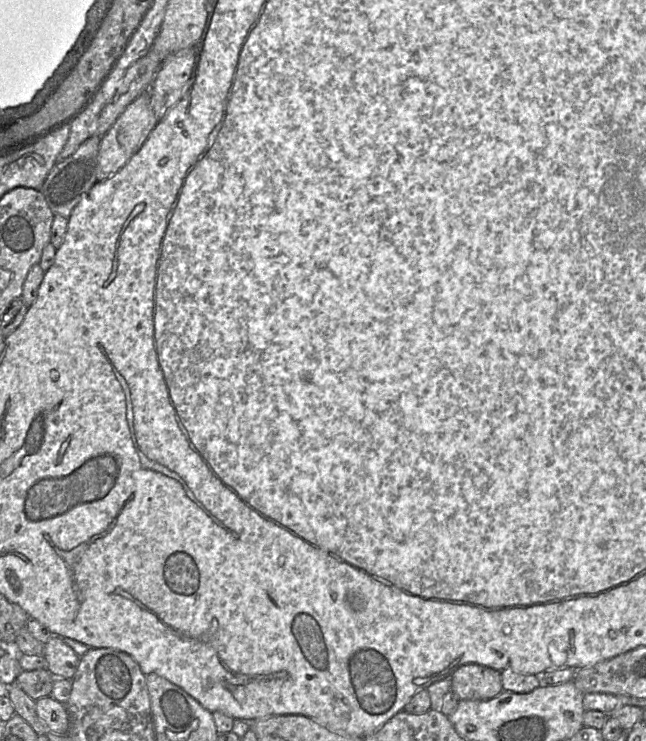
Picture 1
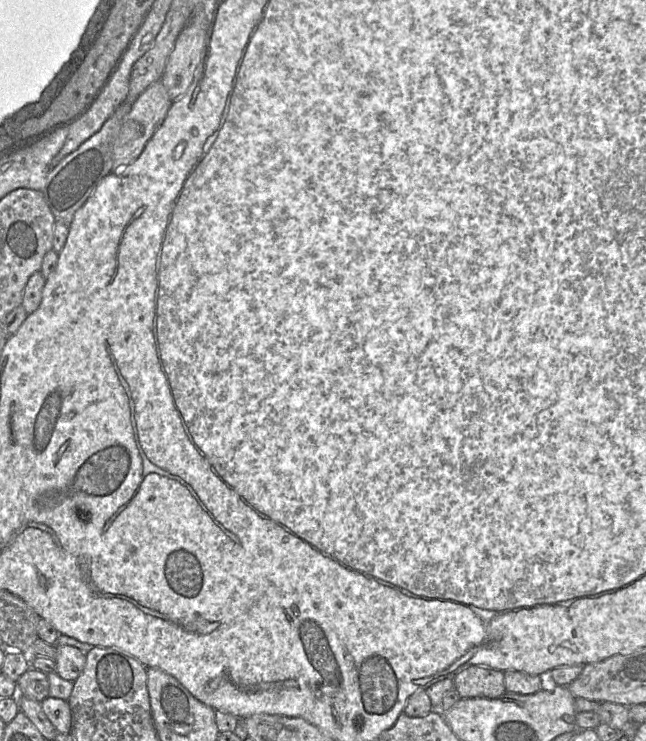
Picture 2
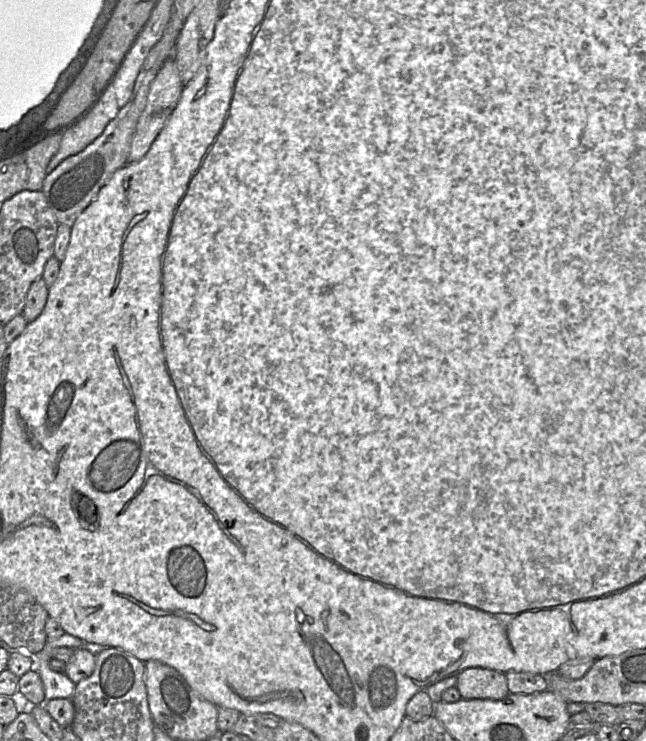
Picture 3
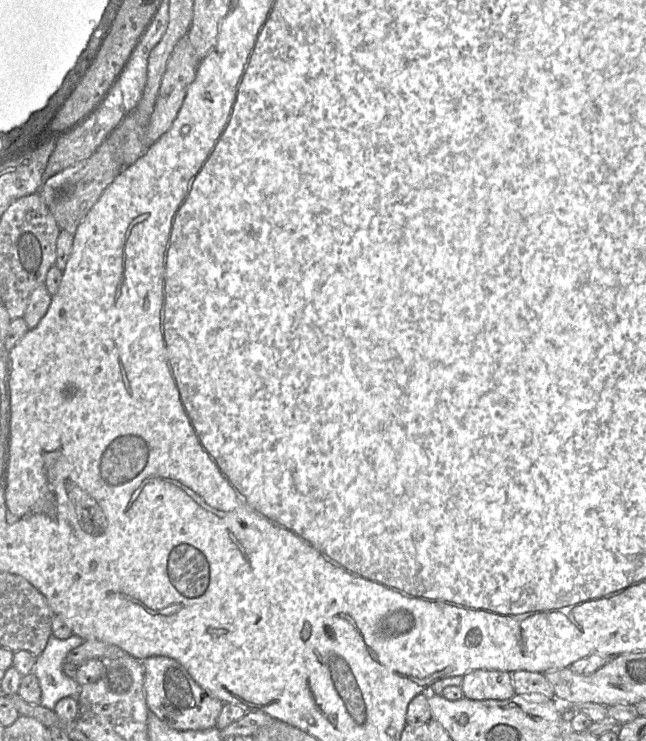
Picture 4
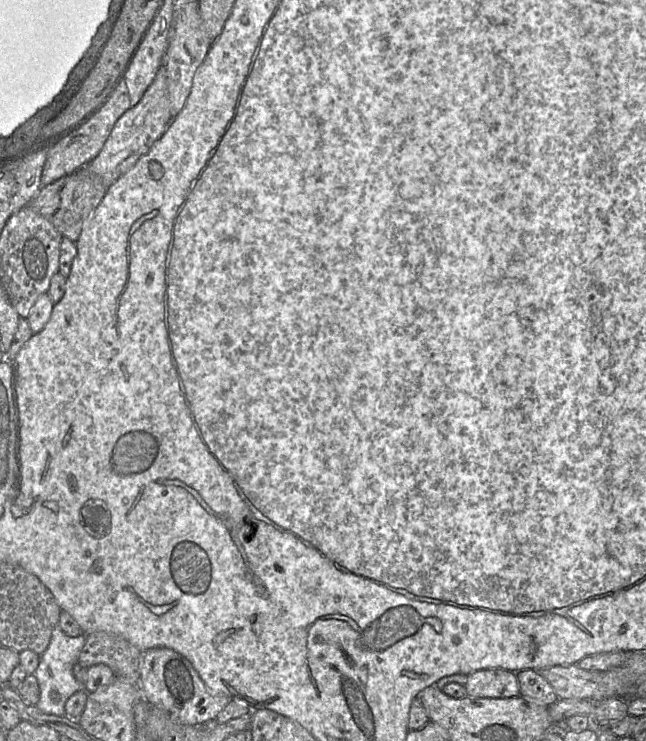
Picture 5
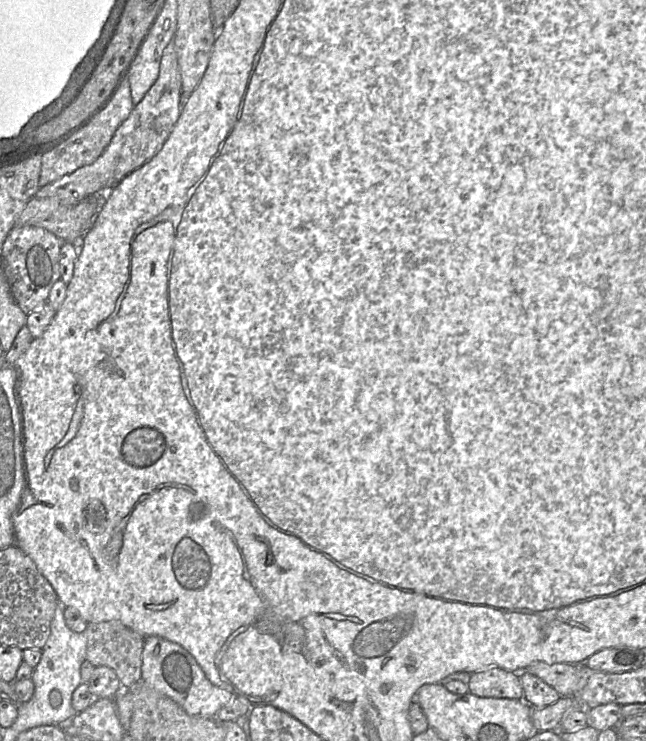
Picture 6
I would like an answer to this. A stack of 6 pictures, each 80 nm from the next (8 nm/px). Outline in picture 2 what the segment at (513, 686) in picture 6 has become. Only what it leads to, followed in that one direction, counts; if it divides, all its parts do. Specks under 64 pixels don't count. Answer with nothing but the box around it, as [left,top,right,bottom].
[453,665,505,699]

